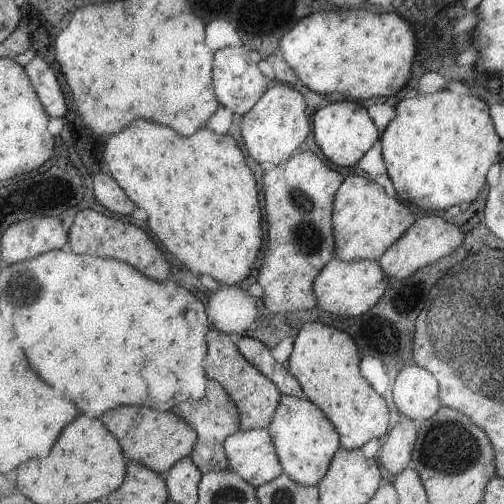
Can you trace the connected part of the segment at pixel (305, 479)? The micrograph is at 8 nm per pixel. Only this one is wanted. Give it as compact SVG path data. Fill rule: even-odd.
M281 395L266 430L274 444L282 472L303 486L316 485L325 476L333 453L340 447L331 421L307 398Z

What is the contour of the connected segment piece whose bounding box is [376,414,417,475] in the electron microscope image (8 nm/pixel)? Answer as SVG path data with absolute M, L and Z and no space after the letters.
M401 414L400 419L393 425L387 434L385 442L379 446L377 457L379 464L396 475L408 467L411 462L411 450L415 442L415 426L413 421Z

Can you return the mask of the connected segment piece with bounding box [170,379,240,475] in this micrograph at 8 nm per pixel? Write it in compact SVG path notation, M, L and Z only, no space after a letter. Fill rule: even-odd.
M207 379L206 392L201 400L184 400L170 408L170 411L182 418L195 431L196 441L188 455L201 474L227 469L228 462L223 441L240 429L240 418L236 406L223 387L213 379Z

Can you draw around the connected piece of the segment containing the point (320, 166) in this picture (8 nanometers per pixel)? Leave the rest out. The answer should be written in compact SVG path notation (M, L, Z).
M300 149L287 160L276 164L261 178L267 246L256 265L257 284L263 289L260 296L272 313L302 313L316 305L312 291L313 279L320 268L332 259L332 202L342 177L331 170L313 152Z

